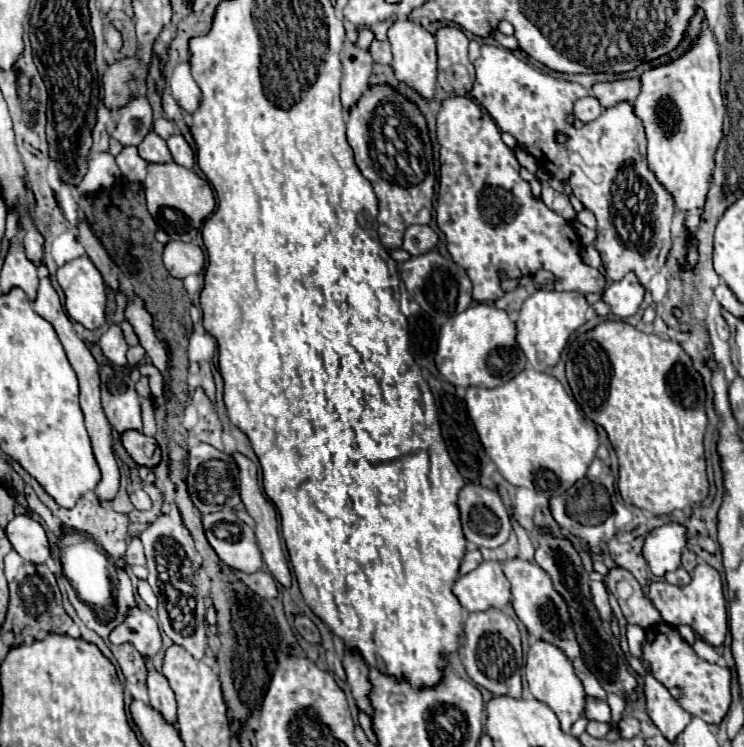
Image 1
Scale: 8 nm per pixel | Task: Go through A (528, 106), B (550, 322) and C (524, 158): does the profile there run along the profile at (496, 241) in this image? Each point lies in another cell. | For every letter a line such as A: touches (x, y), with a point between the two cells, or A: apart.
A: touches (487, 112)
B: touches (571, 291)
C: touches (516, 158)

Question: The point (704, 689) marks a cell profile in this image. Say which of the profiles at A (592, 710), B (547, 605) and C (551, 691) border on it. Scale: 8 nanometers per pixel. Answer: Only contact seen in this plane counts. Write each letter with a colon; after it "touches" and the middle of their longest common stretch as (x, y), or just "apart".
A: apart
B: apart
C: apart

